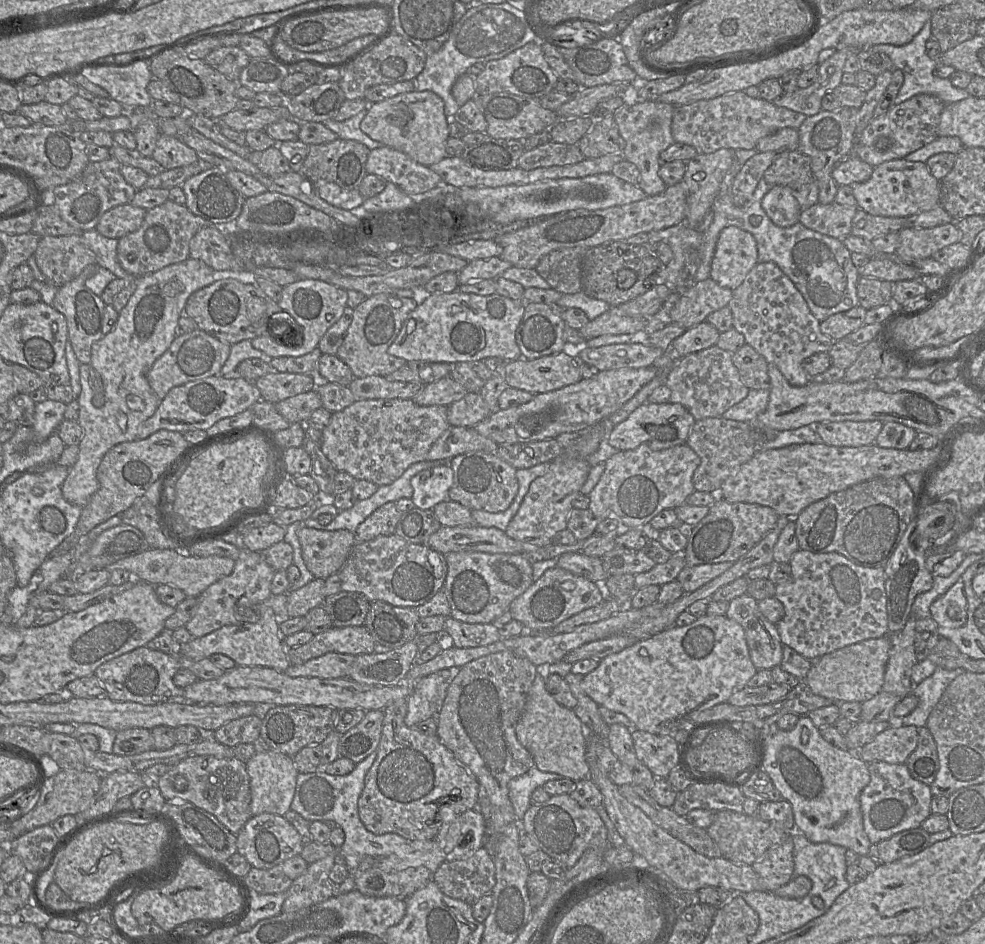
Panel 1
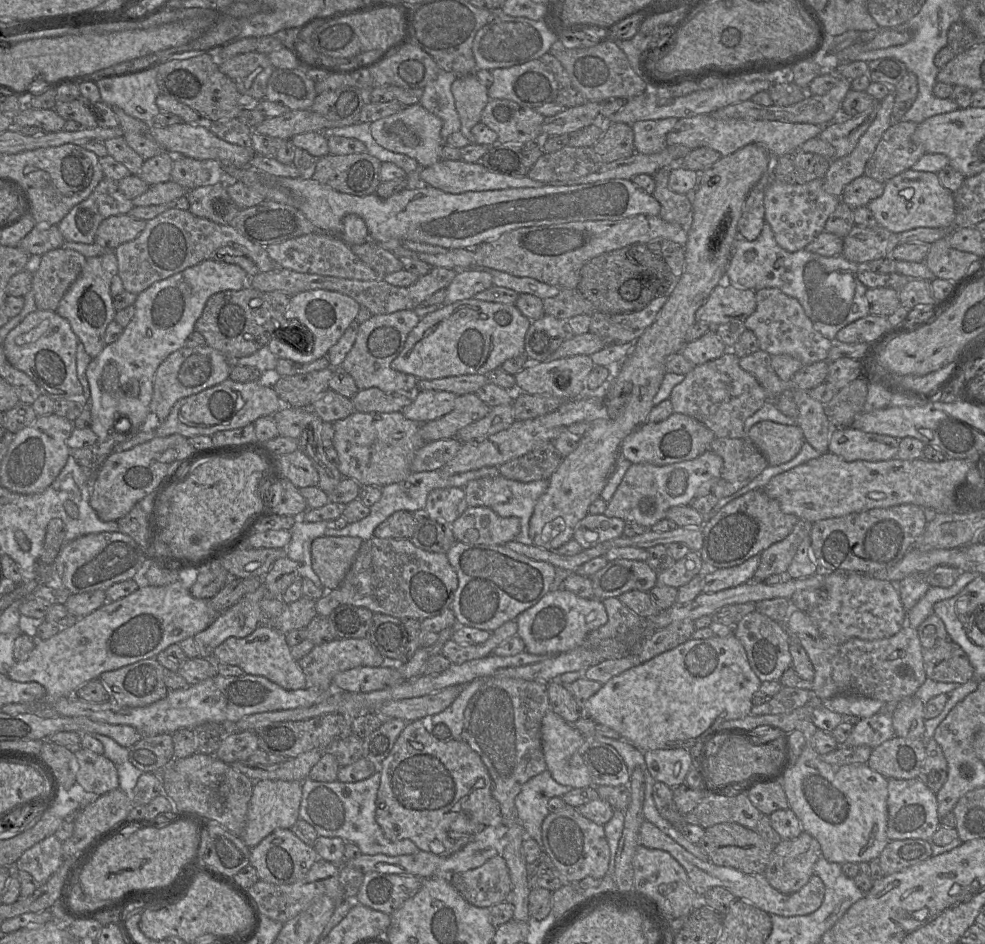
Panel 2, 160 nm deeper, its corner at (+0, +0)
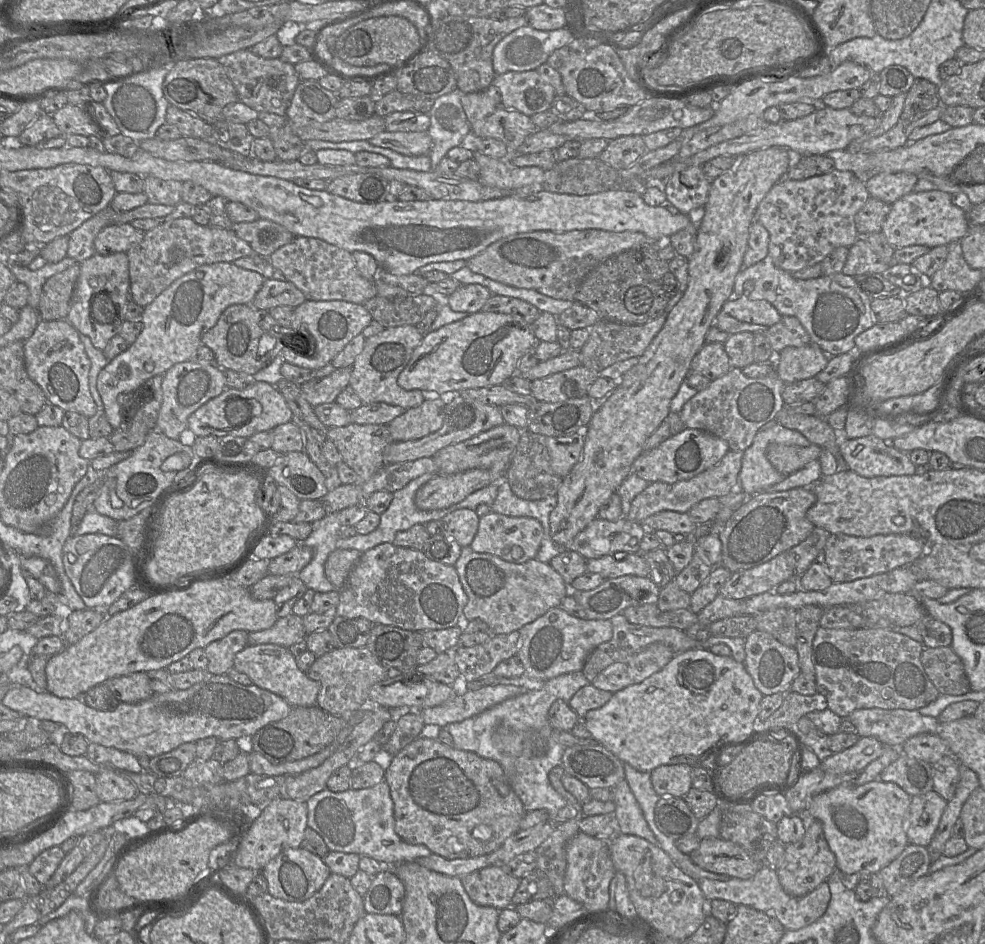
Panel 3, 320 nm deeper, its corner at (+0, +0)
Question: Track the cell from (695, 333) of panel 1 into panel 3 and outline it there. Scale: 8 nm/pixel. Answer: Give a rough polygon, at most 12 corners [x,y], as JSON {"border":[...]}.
{"border":[[705,343],[691,370],[711,381],[730,369],[724,344]]}

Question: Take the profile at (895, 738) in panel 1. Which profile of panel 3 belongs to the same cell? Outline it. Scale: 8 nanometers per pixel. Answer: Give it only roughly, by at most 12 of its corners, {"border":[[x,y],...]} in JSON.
{"border":[[904,752],[879,779],[910,796],[934,790],[932,765]]}

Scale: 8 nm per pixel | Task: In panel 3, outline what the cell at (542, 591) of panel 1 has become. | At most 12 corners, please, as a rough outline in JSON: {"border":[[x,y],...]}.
{"border":[[549,609],[520,630],[527,677],[581,672],[608,620]]}

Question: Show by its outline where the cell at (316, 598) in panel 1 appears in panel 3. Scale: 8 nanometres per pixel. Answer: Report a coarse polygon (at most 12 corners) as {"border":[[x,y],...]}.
{"border":[[291,613],[248,633],[247,645],[289,649],[305,640],[303,618]]}

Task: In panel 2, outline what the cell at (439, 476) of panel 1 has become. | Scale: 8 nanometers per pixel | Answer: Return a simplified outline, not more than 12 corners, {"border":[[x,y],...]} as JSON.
{"border":[[462,488],[432,490],[429,518],[452,524],[468,508]]}

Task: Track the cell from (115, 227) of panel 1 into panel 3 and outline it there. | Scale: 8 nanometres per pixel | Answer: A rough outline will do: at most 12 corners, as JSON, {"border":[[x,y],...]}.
{"border":[[129,223],[107,225],[95,237],[96,253],[126,253],[144,234]]}

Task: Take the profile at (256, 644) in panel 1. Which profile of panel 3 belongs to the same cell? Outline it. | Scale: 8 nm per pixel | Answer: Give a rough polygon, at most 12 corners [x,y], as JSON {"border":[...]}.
{"border":[[276,644],[247,645],[233,667],[293,707],[317,705],[320,684]]}

